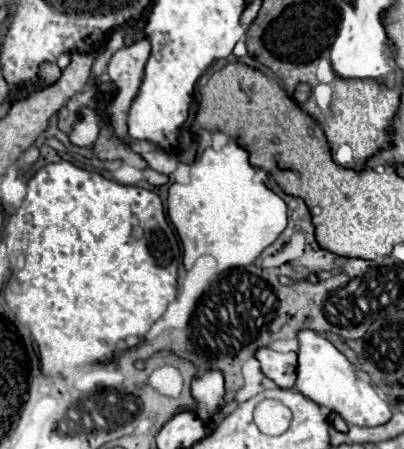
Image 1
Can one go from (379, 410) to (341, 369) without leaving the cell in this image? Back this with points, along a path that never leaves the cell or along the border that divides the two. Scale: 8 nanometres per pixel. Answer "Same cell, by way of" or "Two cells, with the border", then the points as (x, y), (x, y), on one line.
Same cell, by way of (371, 415)

